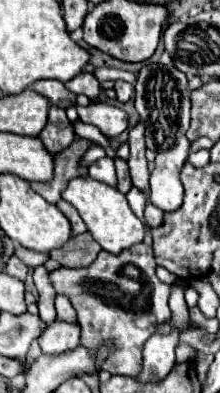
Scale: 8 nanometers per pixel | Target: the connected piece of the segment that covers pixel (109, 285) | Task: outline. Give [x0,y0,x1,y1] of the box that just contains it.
[49,243,171,375]

